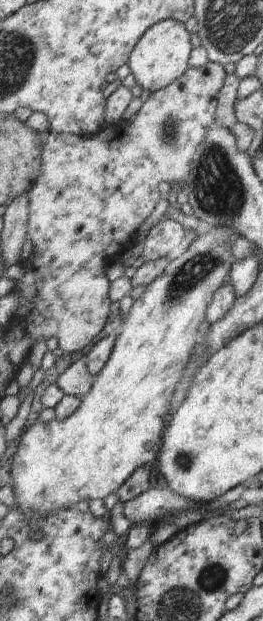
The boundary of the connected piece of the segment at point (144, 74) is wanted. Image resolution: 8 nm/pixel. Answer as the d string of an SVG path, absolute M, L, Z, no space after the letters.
M173 19L158 22L149 27L130 52L130 72L142 90L149 90L150 93L158 91L175 82L190 67L188 60L192 49L190 33L183 23Z

